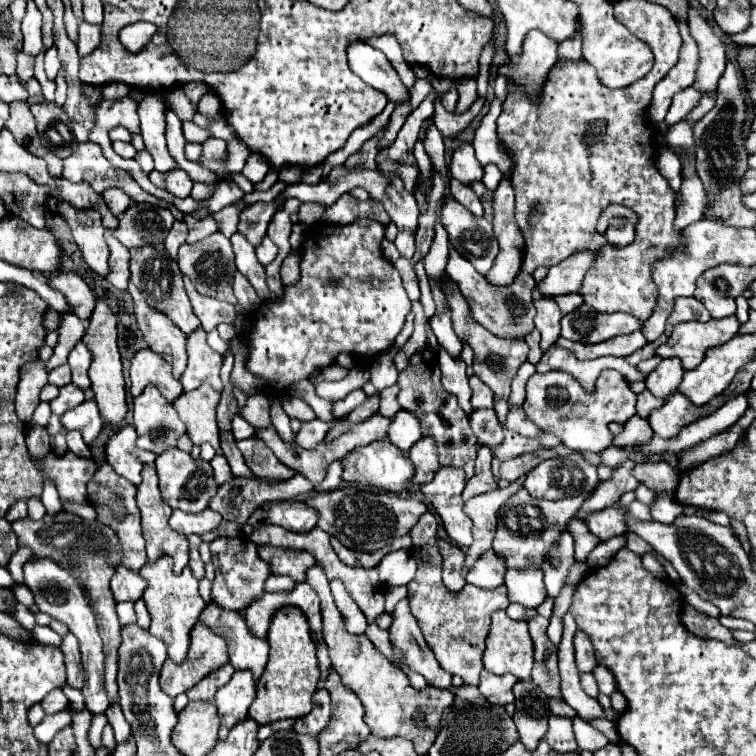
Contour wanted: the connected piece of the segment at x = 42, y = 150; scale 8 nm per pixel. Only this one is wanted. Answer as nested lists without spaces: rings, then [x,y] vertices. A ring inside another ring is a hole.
[[[14,101],[10,105],[10,119],[6,121],[6,129],[14,135],[16,143],[26,147],[36,157],[42,157],[48,163],[48,169],[54,177],[62,175],[62,159],[54,151],[42,145],[34,115],[30,113],[26,101]]]

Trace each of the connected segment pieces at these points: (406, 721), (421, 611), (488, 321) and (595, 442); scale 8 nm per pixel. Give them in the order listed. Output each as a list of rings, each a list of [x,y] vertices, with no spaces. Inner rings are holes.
[[[318,563],[312,565],[312,569],[308,569],[306,581],[320,597],[322,619],[324,619],[324,641],[330,649],[332,667],[340,673],[344,685],[348,689],[352,689],[358,695],[358,699],[362,701],[364,721],[368,723],[372,735],[404,737],[414,743],[416,753],[426,755],[440,731],[442,713],[446,707],[452,705],[454,695],[448,689],[436,689],[436,687],[426,687],[422,691],[412,689],[404,671],[396,669],[388,659],[384,659],[366,635],[348,633],[344,627],[344,619],[334,605],[334,599],[332,599],[330,587],[328,587],[328,579]]]
[[[428,511],[410,531],[412,553],[418,559],[418,573],[412,579],[412,583],[408,583],[408,603],[440,667],[452,675],[460,675],[468,685],[478,685],[480,671],[484,669],[482,653],[484,653],[484,639],[490,627],[490,615],[496,609],[508,607],[506,587],[502,585],[496,589],[480,589],[474,585],[464,585],[464,589],[458,593],[448,591],[448,587],[444,587],[442,583],[442,555],[436,545],[436,527],[438,521]]]
[[[450,251],[448,255],[448,265],[446,265],[446,275],[450,275],[450,279],[458,285],[460,293],[468,299],[472,299],[472,311],[474,311],[474,319],[484,325],[490,333],[506,337],[506,339],[518,339],[528,335],[534,329],[534,315],[536,309],[532,305],[532,289],[536,285],[536,281],[532,279],[532,275],[524,275],[524,271],[520,271],[514,279],[512,285],[506,287],[496,287],[492,283],[486,281],[484,275],[480,275],[472,263],[468,263],[468,259],[460,257],[456,251]]]
[[[614,369],[602,371],[592,391],[586,391],[576,377],[564,371],[536,371],[526,383],[526,401],[522,407],[530,421],[534,421],[542,431],[558,435],[568,449],[600,453],[610,447],[612,441],[608,423],[626,423],[636,413],[636,395],[628,381]]]

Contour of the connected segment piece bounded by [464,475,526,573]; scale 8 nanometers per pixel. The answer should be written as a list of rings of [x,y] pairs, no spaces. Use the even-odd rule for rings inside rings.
[[[524,475],[522,479],[512,481],[508,487],[496,487],[492,491],[486,491],[482,495],[472,497],[470,501],[464,503],[464,513],[472,519],[474,523],[474,543],[466,549],[466,563],[464,563],[464,573],[476,563],[476,559],[480,559],[480,555],[484,555],[484,551],[488,551],[492,547],[492,539],[494,539],[494,531],[496,531],[496,515],[498,509],[504,505],[504,501],[508,501],[518,489],[522,489],[524,485]]]

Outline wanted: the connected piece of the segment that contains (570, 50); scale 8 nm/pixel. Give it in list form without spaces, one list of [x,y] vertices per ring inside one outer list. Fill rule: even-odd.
[[[580,28],[576,30],[576,35],[562,42],[558,46],[558,59],[560,61],[578,61],[582,58],[582,42],[583,38],[581,35]]]

